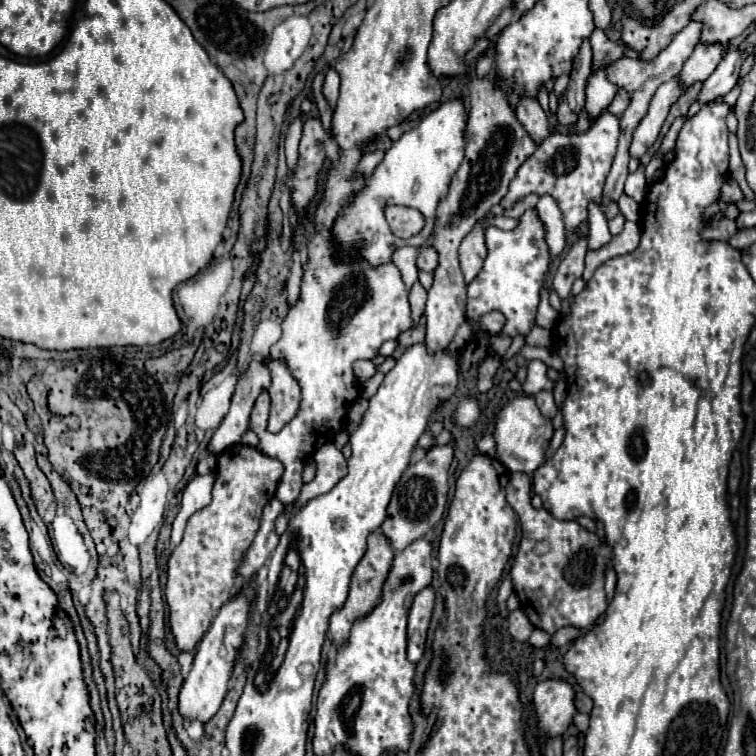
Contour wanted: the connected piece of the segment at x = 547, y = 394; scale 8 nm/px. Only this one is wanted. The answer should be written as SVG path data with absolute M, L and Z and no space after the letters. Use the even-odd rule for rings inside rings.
M542 390L542 392L538 392L536 396L536 404L538 404L538 408L544 412L544 416L548 416L548 418L552 418L554 414L556 414L556 404L554 404L554 396L552 396L552 390Z

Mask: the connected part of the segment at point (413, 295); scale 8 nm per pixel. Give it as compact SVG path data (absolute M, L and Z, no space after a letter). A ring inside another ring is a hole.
M414 282L414 286L410 288L410 308L412 308L412 318L414 318L414 326L418 326L420 314L424 313L426 306L426 290L420 286L420 282Z

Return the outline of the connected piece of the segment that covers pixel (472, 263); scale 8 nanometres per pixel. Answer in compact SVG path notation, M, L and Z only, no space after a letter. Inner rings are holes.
M480 222L472 228L472 232L462 240L458 250L460 266L464 272L466 282L472 282L472 278L480 272L484 260L486 260L486 246L484 246L484 230Z

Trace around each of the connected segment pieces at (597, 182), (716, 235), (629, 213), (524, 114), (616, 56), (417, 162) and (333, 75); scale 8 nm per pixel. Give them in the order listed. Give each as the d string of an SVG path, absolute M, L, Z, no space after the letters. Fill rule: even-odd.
M602 114L598 122L580 134L560 134L554 132L550 134L538 148L536 152L520 166L516 178L510 184L508 194L500 202L504 208L514 206L520 198L528 196L530 192L536 194L550 194L556 198L568 232L576 232L582 222L586 222L588 212L586 206L590 200L596 200L598 204L602 202L602 188L604 180L608 176L608 170L612 166L614 154L616 154L616 144L620 136L620 118L614 114Z
M722 218L718 222L708 222L706 230L704 230L704 238L706 240L728 240L730 236L736 234L736 224L728 218Z
M620 196L618 200L618 206L620 206L620 212L628 218L628 220L638 220L640 218L640 204L636 204L630 196Z
M524 98L524 100L520 102L520 108L516 108L516 116L518 116L520 124L526 128L526 132L532 136L532 140L534 140L536 144L540 144L540 142L550 134L546 114L544 114L544 110L540 108L538 100L528 100L528 98Z
M598 28L590 36L590 44L592 44L592 52L594 52L592 70L600 70L600 68L608 66L610 62L616 62L624 56L640 58L640 52L636 52L634 48L628 48L626 44L618 44L618 42L610 40L608 34L604 30L598 30Z
M462 98L446 100L436 110L426 114L422 122L404 132L392 148L386 152L384 160L378 164L374 174L368 178L368 184L360 196L356 196L342 212L340 218L334 224L334 236L342 250L350 252L354 248L360 250L360 254L372 264L386 264L390 262L390 256L396 248L402 248L406 244L420 246L424 244L436 224L436 208L438 202L448 194L448 184L452 182L452 176L460 168L464 160L464 148L468 142L466 136L466 122L468 120L468 106ZM386 204L398 204L398 206L410 206L422 212L426 224L420 230L418 236L412 236L408 240L396 238L388 222L384 218L384 206Z
M328 70L326 72L326 82L324 82L324 96L328 98L330 106L334 108L336 106L336 100L338 100L338 88L340 88L340 76L336 70Z

